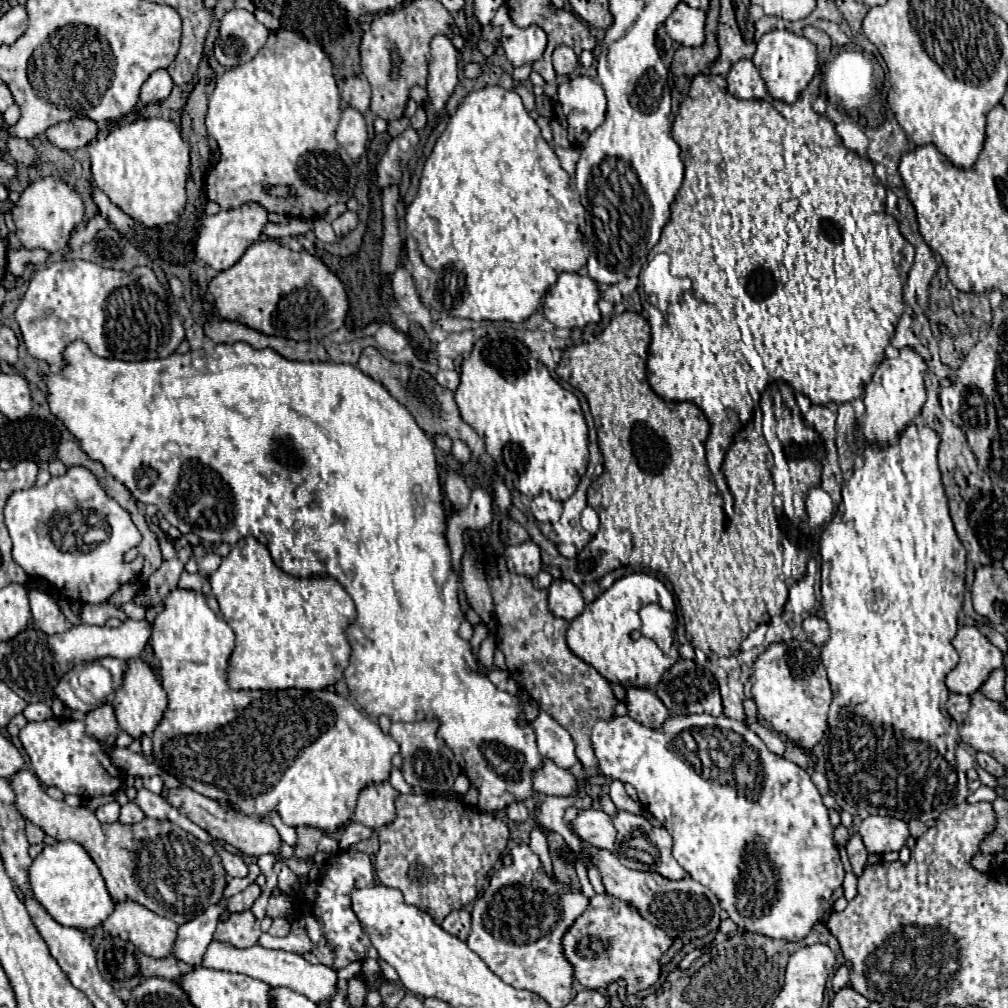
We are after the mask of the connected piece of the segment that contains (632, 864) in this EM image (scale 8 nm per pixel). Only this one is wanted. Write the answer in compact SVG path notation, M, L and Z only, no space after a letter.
M618 812L612 818L612 822L618 828L616 846L612 852L626 868L642 870L642 872L658 872L660 876L664 876L668 880L686 878L684 868L672 856L672 836L668 834L666 828L654 828L644 816L636 816L630 812Z

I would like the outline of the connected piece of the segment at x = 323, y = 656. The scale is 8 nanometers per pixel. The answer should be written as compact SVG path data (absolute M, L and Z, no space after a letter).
M242 538L226 558L222 558L220 568L210 576L212 594L220 604L224 620L236 634L236 646L228 658L226 680L234 690L322 690L336 684L350 658L350 644L346 638L346 628L356 620L356 608L348 592L332 576L310 576L294 578L280 570L268 548L256 538Z

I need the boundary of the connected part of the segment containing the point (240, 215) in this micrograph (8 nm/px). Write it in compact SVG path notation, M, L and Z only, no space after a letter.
M256 202L242 204L240 208L232 208L232 210L222 210L214 216L204 216L200 220L198 240L194 246L196 258L202 260L204 264L212 266L218 272L228 270L242 258L242 254L246 252L246 248L250 244L260 240L260 234L262 234L262 228L266 222L268 222L268 212L262 204L256 204Z

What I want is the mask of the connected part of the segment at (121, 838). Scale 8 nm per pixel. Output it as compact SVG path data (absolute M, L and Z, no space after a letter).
M26 768L10 778L10 786L16 794L14 804L26 820L56 840L72 840L84 846L106 880L114 902L134 900L176 924L184 924L222 900L226 872L220 864L220 856L210 844L200 842L170 820L144 818L132 826L120 822L102 824L90 808L72 808L66 802L50 798L40 780Z

